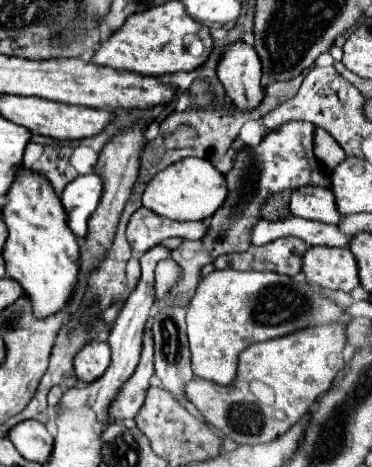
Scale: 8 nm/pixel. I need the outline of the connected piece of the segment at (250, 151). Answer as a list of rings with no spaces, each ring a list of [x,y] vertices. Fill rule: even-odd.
[[[292,120],[288,124],[282,124],[278,130],[272,130],[262,138],[258,146],[244,146],[234,156],[234,166],[226,174],[228,184],[228,196],[218,208],[208,224],[208,232],[200,240],[184,240],[180,248],[172,250],[172,258],[182,268],[180,282],[170,290],[174,296],[182,298],[184,302],[190,302],[194,296],[194,290],[200,282],[200,270],[202,266],[214,262],[222,254],[230,252],[246,252],[252,246],[252,228],[260,220],[260,208],[262,204],[272,196],[288,188],[300,188],[300,186],[328,186],[330,180],[326,176],[326,170],[314,156],[314,144],[312,144],[314,124]]]

